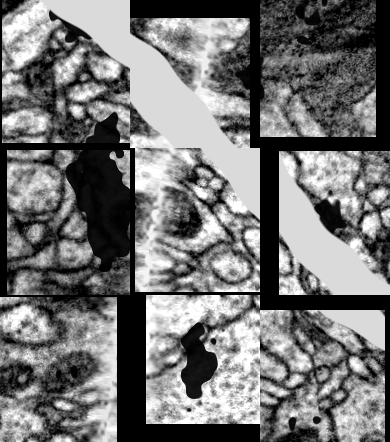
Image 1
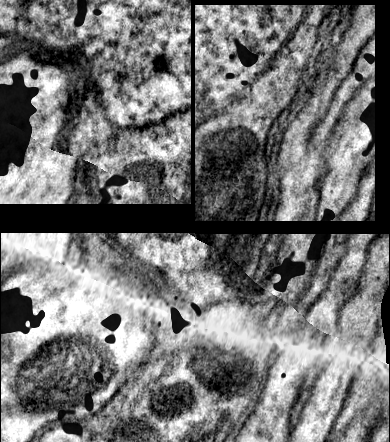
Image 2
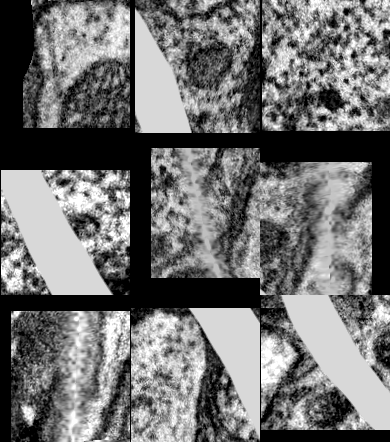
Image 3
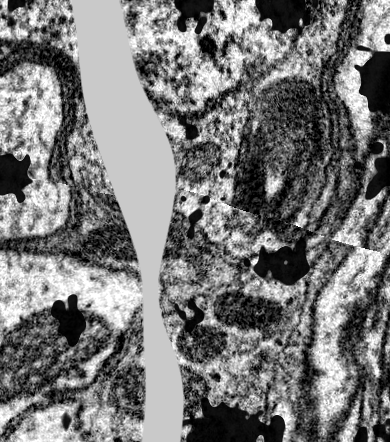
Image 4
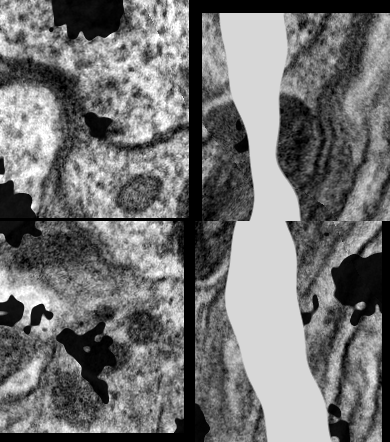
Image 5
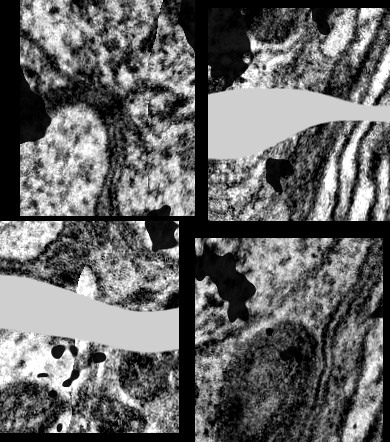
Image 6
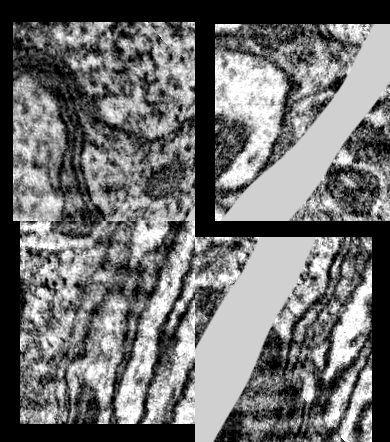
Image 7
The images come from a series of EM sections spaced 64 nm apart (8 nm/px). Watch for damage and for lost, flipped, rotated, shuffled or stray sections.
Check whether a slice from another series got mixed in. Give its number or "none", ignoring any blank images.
1

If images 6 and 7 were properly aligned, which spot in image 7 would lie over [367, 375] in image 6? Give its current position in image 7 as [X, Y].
[328, 365]

